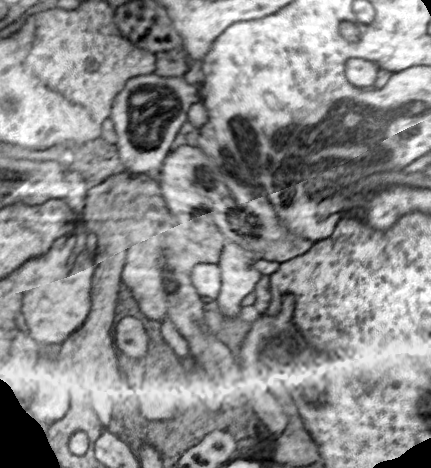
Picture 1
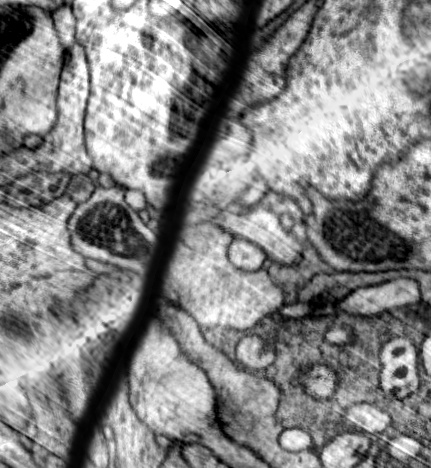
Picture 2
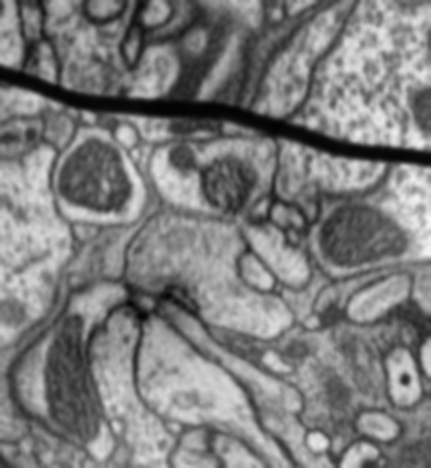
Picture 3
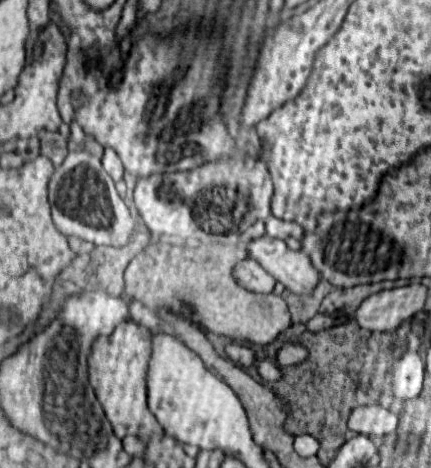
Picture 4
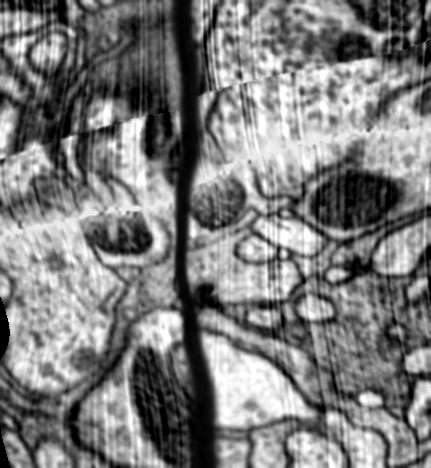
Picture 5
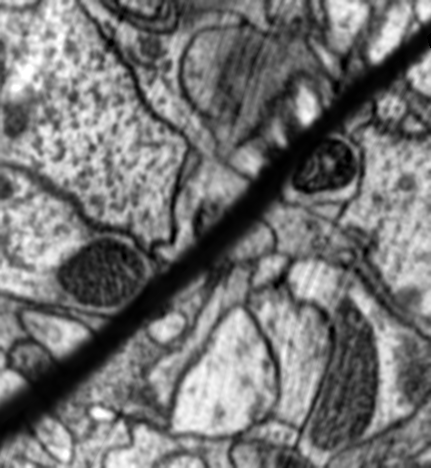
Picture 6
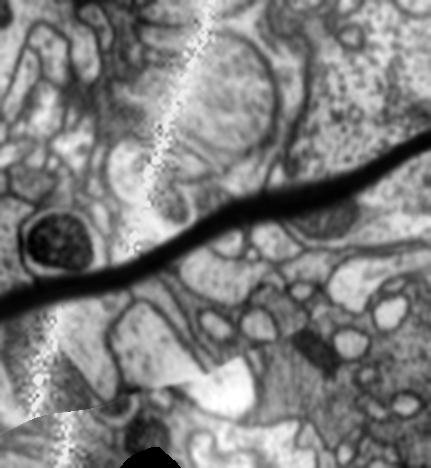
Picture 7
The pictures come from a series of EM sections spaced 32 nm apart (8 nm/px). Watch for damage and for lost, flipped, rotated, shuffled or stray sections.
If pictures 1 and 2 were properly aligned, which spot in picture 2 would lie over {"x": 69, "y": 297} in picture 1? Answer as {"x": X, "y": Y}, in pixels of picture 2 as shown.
{"x": 177, "y": 386}

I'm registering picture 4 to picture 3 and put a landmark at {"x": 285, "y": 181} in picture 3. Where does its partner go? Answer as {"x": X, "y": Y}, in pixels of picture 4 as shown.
{"x": 281, "y": 202}

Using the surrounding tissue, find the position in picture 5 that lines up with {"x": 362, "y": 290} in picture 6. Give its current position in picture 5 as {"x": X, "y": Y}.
{"x": 124, "y": 344}

